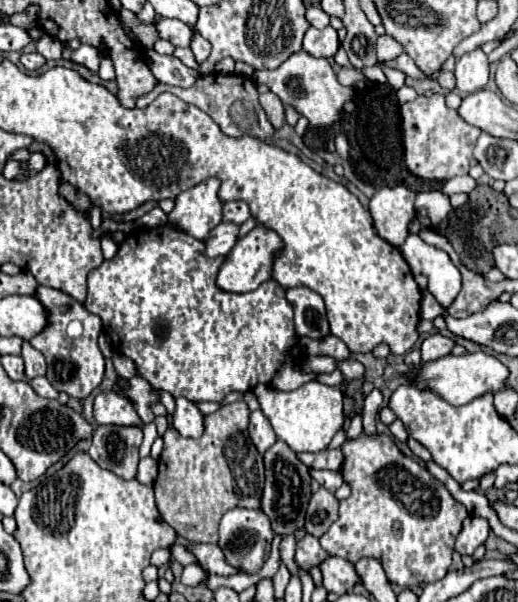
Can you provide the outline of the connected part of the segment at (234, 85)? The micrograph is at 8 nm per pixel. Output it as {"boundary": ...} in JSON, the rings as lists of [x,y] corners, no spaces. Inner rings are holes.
{"boundary":[[[207,74],[207,76],[199,76],[197,82],[191,88],[177,88],[177,86],[169,86],[169,84],[157,84],[151,92],[137,98],[137,102],[135,102],[137,108],[149,106],[161,92],[171,92],[171,94],[179,96],[181,100],[201,108],[231,138],[253,136],[253,138],[259,138],[259,140],[267,140],[275,132],[273,126],[269,124],[263,108],[259,106],[257,86],[255,86],[255,82],[251,78],[243,78],[243,76],[235,76],[235,74]]]}

